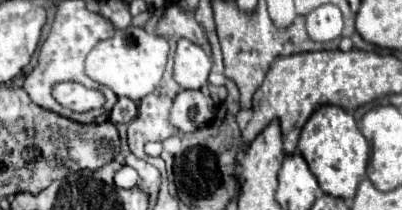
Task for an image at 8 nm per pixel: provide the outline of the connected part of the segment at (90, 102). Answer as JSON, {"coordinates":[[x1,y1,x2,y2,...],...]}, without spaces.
{"coordinates":[[63,83,63,85,57,85,53,89,53,95,55,99,63,105,63,107,69,107,71,111,77,111,77,113,83,113,83,111,89,111,89,109,95,109,95,107,101,107,105,97,101,91,93,91,93,89,87,89,79,83]]}

